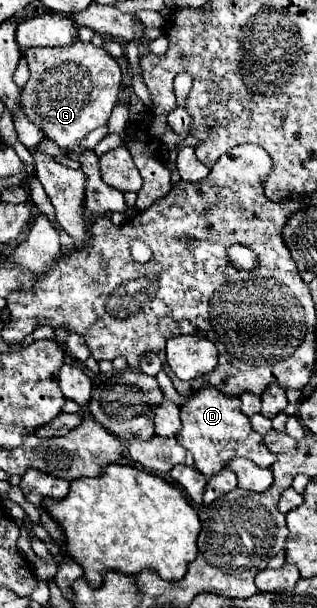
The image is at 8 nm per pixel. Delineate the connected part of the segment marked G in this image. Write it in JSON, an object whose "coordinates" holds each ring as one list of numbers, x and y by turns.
{"coordinates":[[77,40,69,48,27,48,25,60,29,62,31,78,21,92,21,106,25,108,25,116,29,116,33,124,39,124,41,132,45,132,45,138,53,140,61,150,69,152,91,130,107,124,111,110,119,100,119,88,121,88,121,68,117,60,113,60,113,56,101,52,101,48,93,46,91,42]]}

